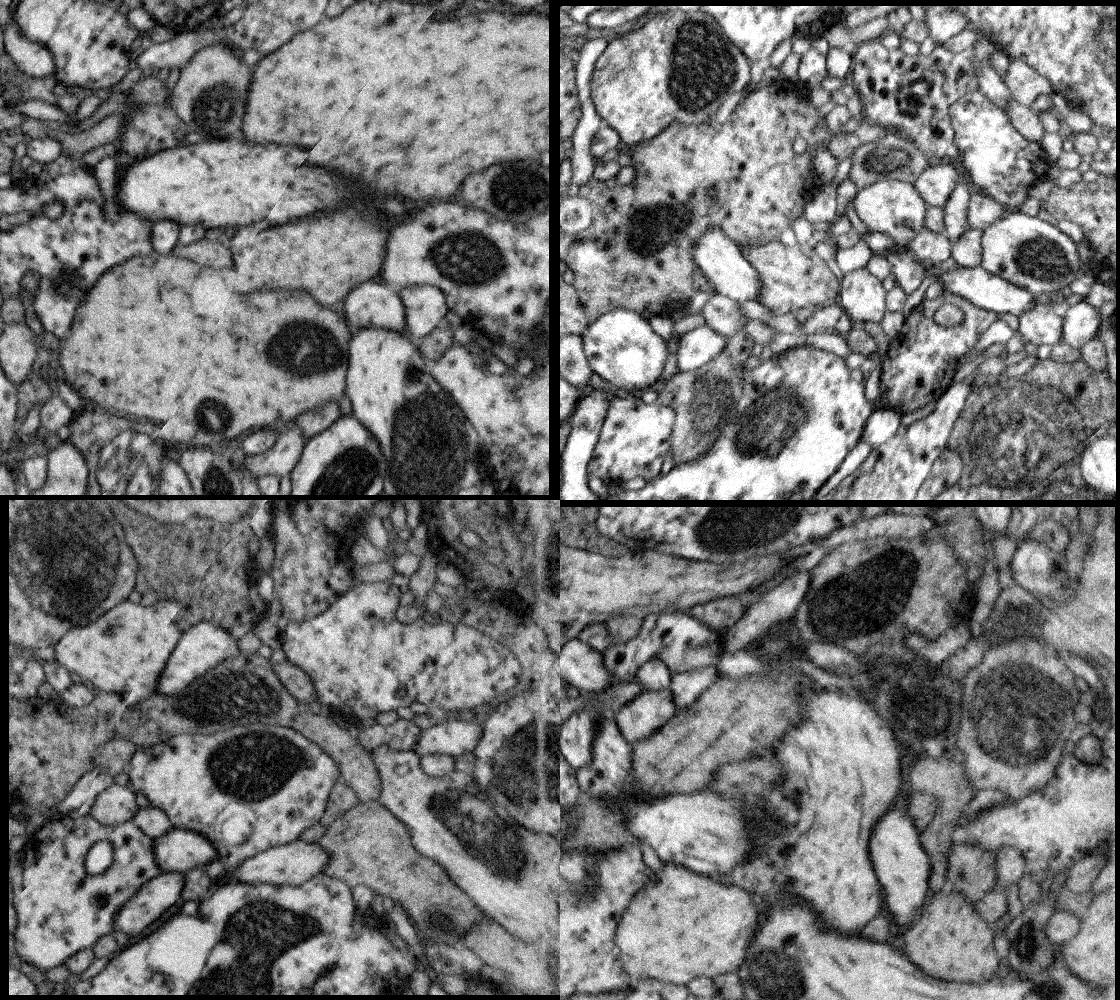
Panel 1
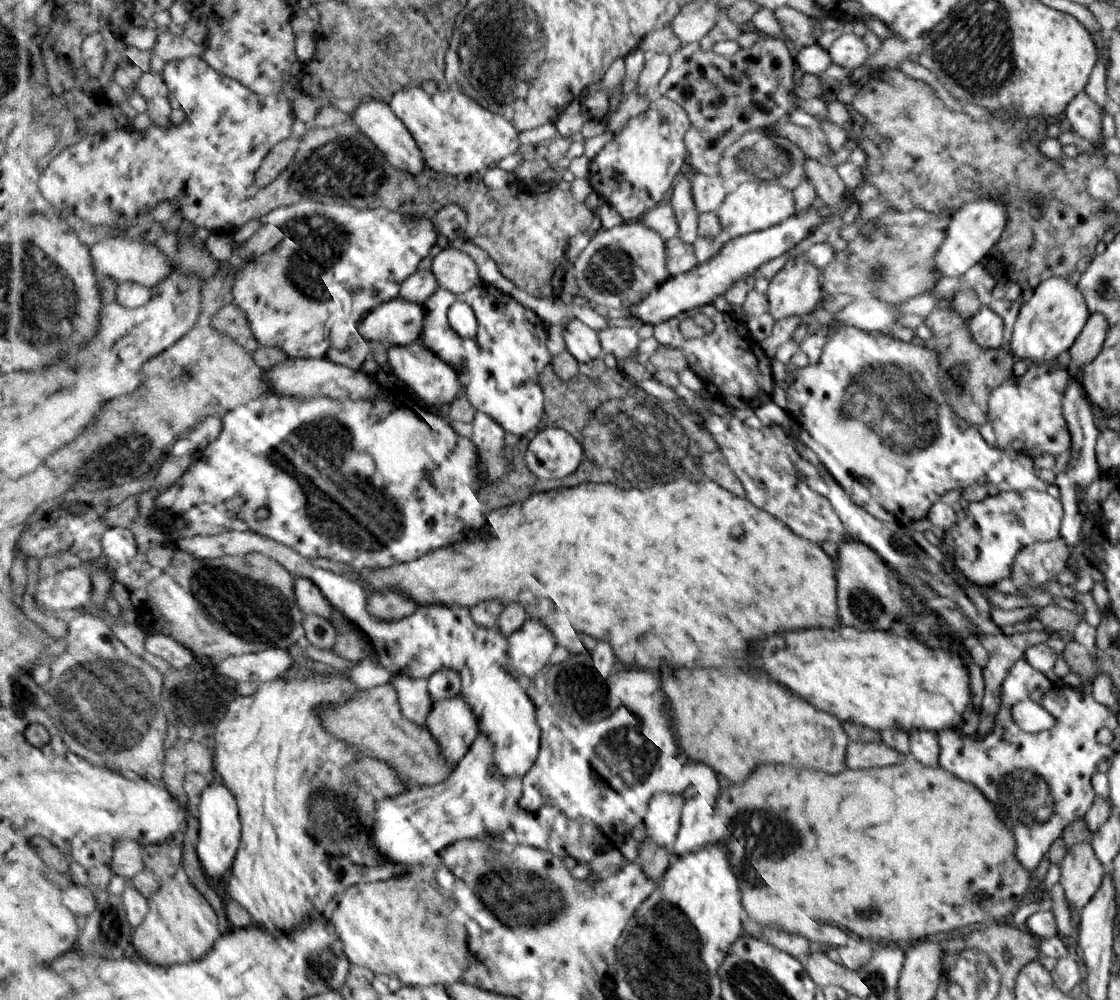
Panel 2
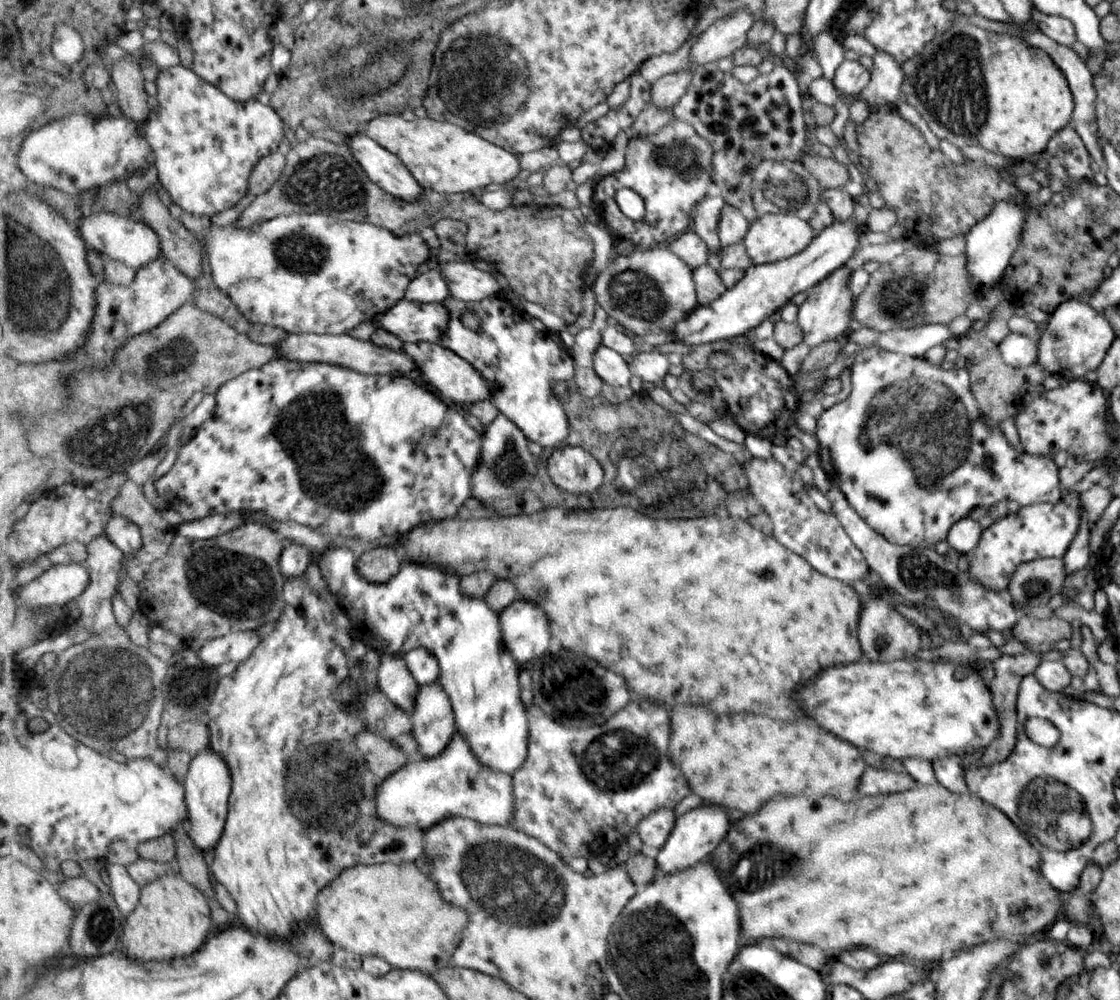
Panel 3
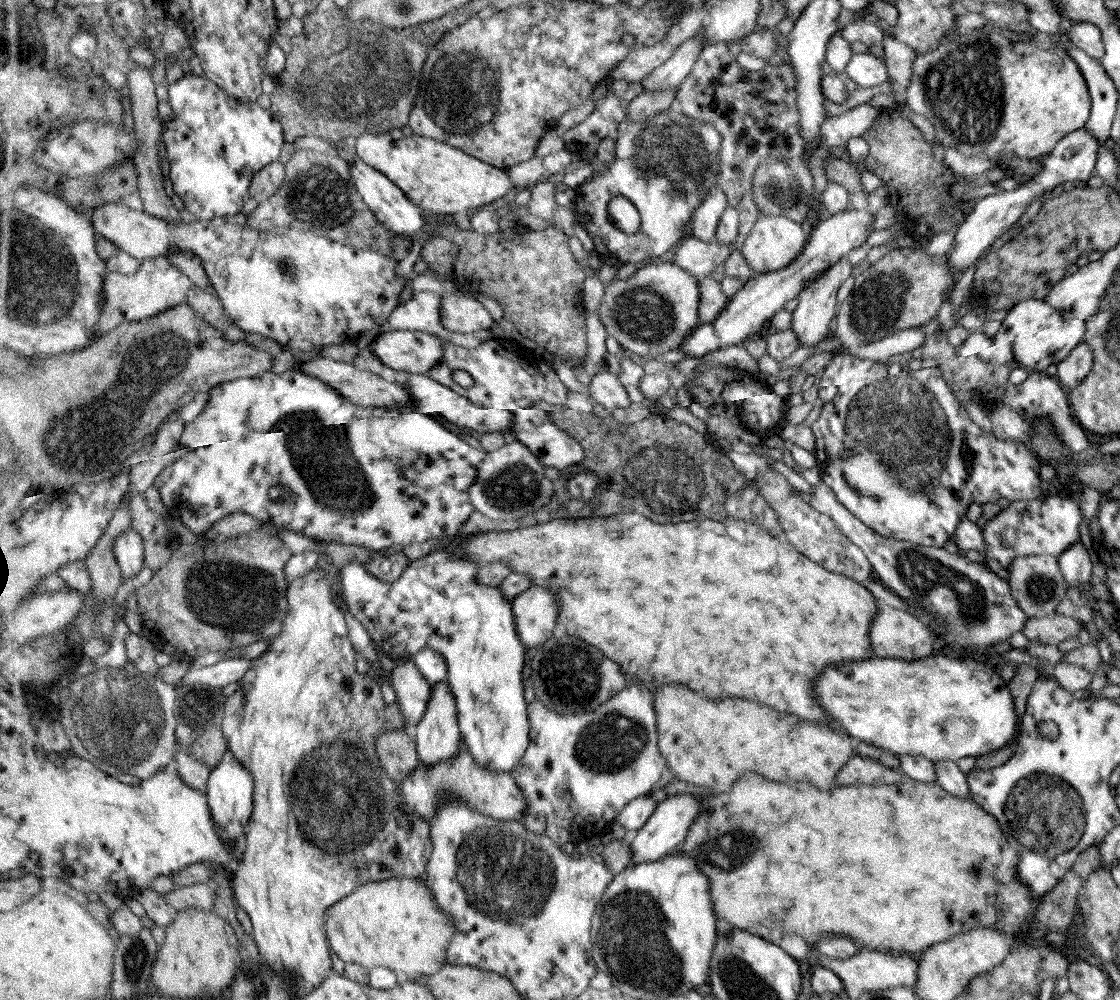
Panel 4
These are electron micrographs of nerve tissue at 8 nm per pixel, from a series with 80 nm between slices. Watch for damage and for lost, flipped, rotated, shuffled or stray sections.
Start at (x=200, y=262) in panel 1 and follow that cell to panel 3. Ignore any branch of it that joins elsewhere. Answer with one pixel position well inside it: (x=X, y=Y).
(x=876, y=782)

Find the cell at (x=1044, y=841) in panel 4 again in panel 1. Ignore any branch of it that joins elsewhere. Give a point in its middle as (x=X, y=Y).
(x=65, y=253)

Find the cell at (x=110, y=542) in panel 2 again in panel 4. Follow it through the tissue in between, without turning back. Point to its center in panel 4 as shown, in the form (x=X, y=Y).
(x=131, y=547)

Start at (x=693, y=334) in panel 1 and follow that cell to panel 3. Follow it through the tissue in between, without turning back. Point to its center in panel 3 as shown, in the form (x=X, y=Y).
(x=1020, y=350)

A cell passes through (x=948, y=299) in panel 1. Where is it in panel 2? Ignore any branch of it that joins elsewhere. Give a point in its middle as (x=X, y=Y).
(x=734, y=372)

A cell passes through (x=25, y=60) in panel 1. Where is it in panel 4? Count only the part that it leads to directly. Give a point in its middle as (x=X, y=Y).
(x=1037, y=583)

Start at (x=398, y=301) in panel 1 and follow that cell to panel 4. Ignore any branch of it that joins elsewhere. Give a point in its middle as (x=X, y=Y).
(x=665, y=833)

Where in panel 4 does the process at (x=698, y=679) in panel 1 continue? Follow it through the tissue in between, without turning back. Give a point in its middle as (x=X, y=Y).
(x=416, y=693)

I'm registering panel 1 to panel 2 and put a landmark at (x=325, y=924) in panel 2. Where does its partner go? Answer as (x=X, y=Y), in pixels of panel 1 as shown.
(x=776, y=937)

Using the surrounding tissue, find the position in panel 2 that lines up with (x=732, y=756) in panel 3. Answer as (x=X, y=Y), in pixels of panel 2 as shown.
(x=710, y=717)

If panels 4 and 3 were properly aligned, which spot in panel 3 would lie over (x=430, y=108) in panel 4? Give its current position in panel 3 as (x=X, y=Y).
(x=443, y=92)

